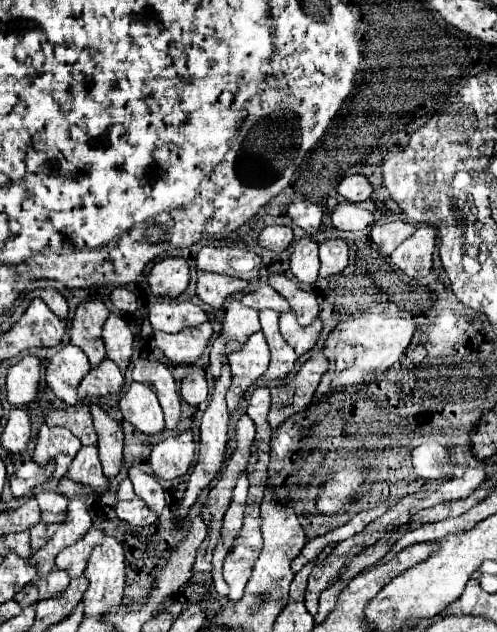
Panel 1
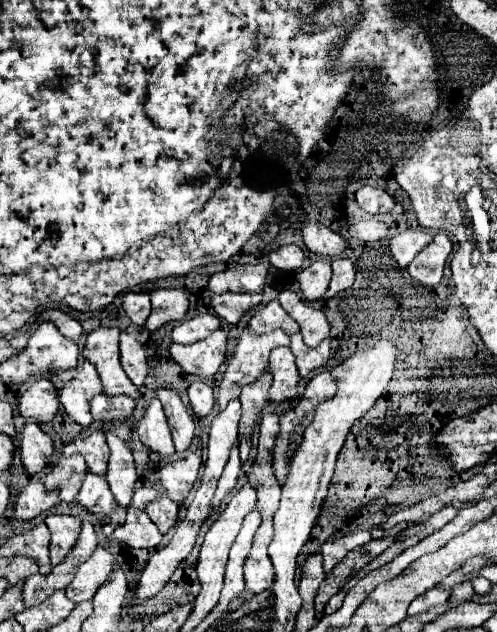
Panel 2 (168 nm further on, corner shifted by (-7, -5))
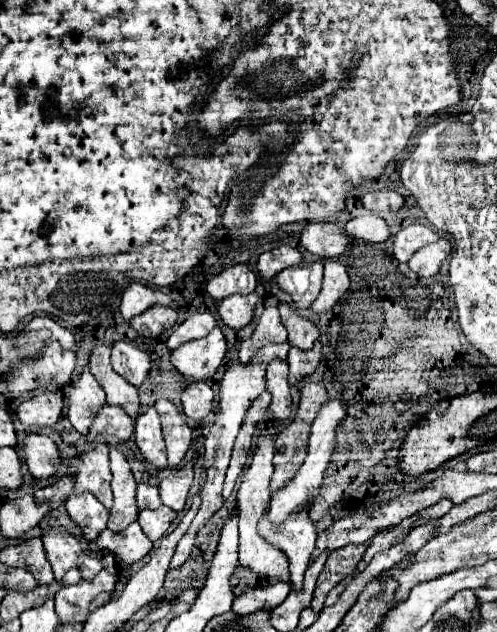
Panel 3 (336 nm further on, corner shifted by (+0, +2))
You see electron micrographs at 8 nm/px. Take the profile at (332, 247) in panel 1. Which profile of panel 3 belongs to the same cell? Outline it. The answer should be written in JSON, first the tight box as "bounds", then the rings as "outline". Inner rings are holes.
{"bounds":[312,259,350,313],"outline":[[[336,259],[324,261],[324,283],[318,299],[312,303],[312,311],[322,313],[328,311],[350,287],[350,277],[346,273],[346,267]]]}

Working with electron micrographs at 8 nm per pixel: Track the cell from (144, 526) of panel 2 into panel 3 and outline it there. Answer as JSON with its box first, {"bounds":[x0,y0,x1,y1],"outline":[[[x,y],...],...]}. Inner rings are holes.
{"bounds":[94,521,152,563],"outline":[[[138,521],[130,523],[120,533],[104,529],[100,537],[94,541],[94,545],[98,549],[108,549],[110,553],[118,555],[124,563],[136,563],[152,549],[152,541],[144,535]]]}

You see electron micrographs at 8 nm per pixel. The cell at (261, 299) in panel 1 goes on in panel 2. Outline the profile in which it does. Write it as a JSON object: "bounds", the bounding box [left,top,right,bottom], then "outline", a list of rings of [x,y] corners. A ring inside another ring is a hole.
{"bounds":[249,300,299,336],"outline":[[[271,300],[267,306],[257,310],[255,316],[251,318],[249,326],[251,326],[251,332],[255,332],[257,336],[261,332],[273,332],[277,328],[281,328],[287,334],[299,330],[299,324],[281,308],[279,300]]]}

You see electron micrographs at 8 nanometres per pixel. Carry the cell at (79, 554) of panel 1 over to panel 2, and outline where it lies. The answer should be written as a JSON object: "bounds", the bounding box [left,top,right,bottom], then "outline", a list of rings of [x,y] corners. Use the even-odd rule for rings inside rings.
{"bounds":[65,548,115,604],"outline":[[[97,548],[91,554],[91,558],[77,568],[75,580],[67,586],[65,592],[69,600],[75,604],[91,600],[97,588],[101,588],[101,584],[111,580],[113,568],[115,568],[115,556],[105,548]]]}

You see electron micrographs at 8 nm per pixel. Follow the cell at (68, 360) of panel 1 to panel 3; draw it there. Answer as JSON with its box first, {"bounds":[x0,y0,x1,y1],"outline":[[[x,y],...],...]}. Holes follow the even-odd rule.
{"bounds":[68,365,106,435],"outline":[[[86,365],[80,377],[70,385],[68,395],[68,419],[74,425],[74,429],[86,435],[92,417],[96,415],[96,409],[100,409],[100,405],[104,403],[106,403],[104,389],[98,385],[98,381],[90,373],[90,367]]]}

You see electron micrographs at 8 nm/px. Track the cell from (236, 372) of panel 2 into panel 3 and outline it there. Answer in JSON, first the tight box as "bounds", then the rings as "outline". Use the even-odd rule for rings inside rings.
{"bounds":[170,341,288,567],"outline":[[[288,341],[284,343],[270,343],[270,345],[264,345],[256,355],[254,359],[250,359],[248,363],[242,363],[242,361],[236,361],[232,365],[226,367],[226,373],[222,377],[222,381],[218,383],[220,387],[220,399],[218,399],[218,411],[216,411],[216,421],[214,425],[210,427],[210,433],[206,437],[206,457],[208,457],[208,477],[206,477],[206,485],[202,489],[202,505],[190,525],[190,529],[186,531],[186,535],[180,539],[178,547],[176,547],[176,553],[172,557],[172,563],[170,567],[180,567],[188,557],[190,557],[190,551],[194,547],[194,537],[196,533],[208,523],[208,519],[222,507],[222,485],[224,485],[224,475],[226,475],[226,469],[228,469],[228,463],[230,463],[230,453],[232,453],[232,443],[236,439],[236,433],[244,421],[244,413],[248,411],[248,405],[266,389],[266,381],[264,381],[264,373],[266,373],[266,365],[268,361],[272,359],[286,359],[288,355]]]}

